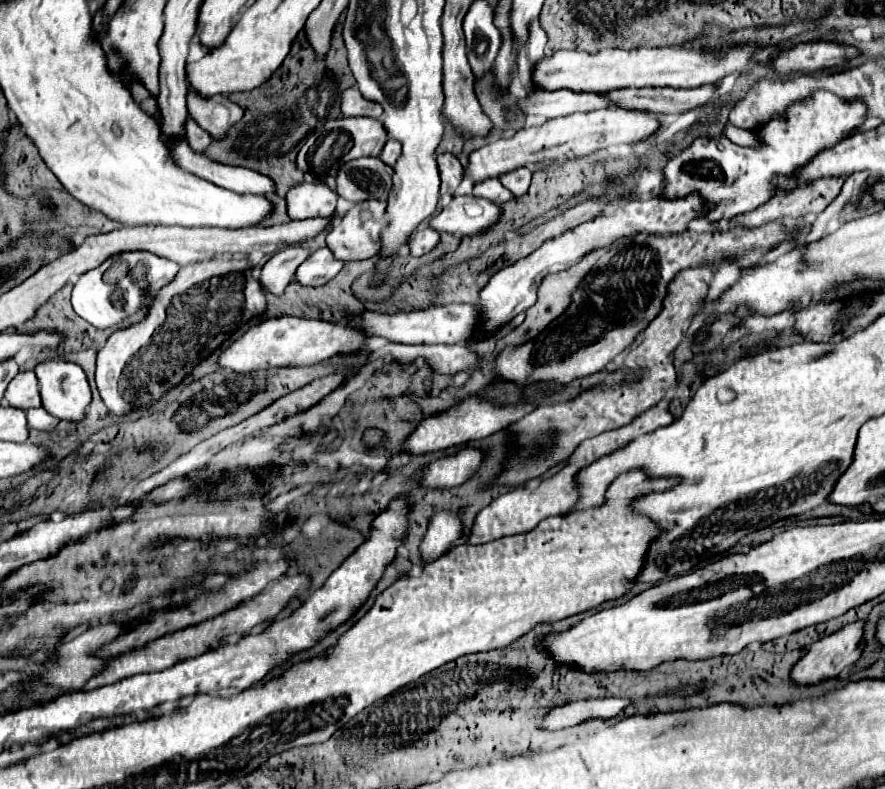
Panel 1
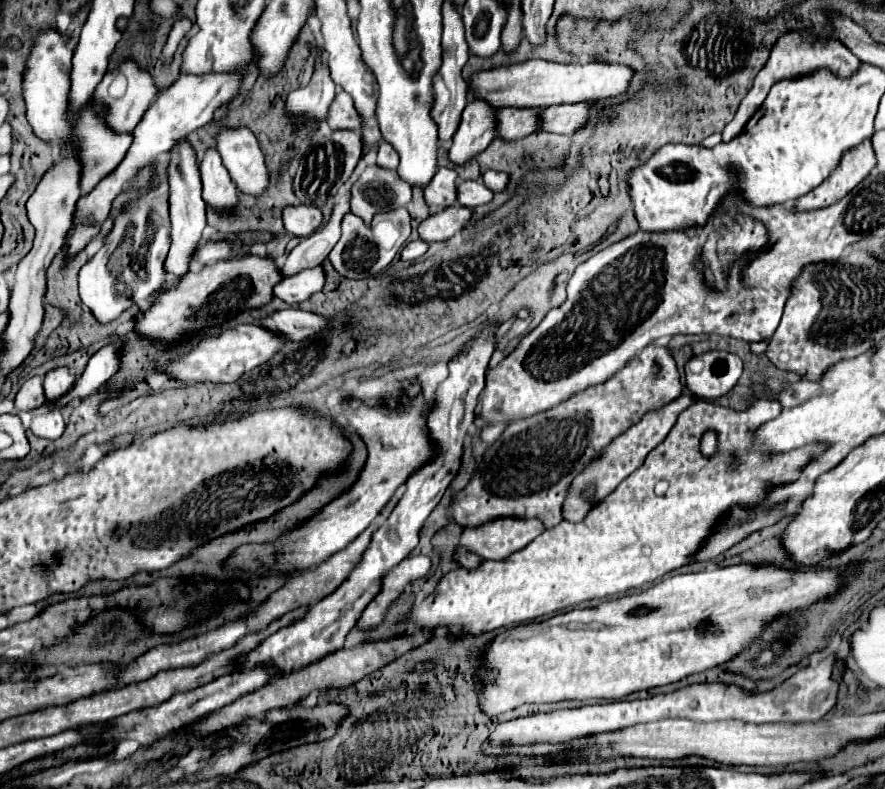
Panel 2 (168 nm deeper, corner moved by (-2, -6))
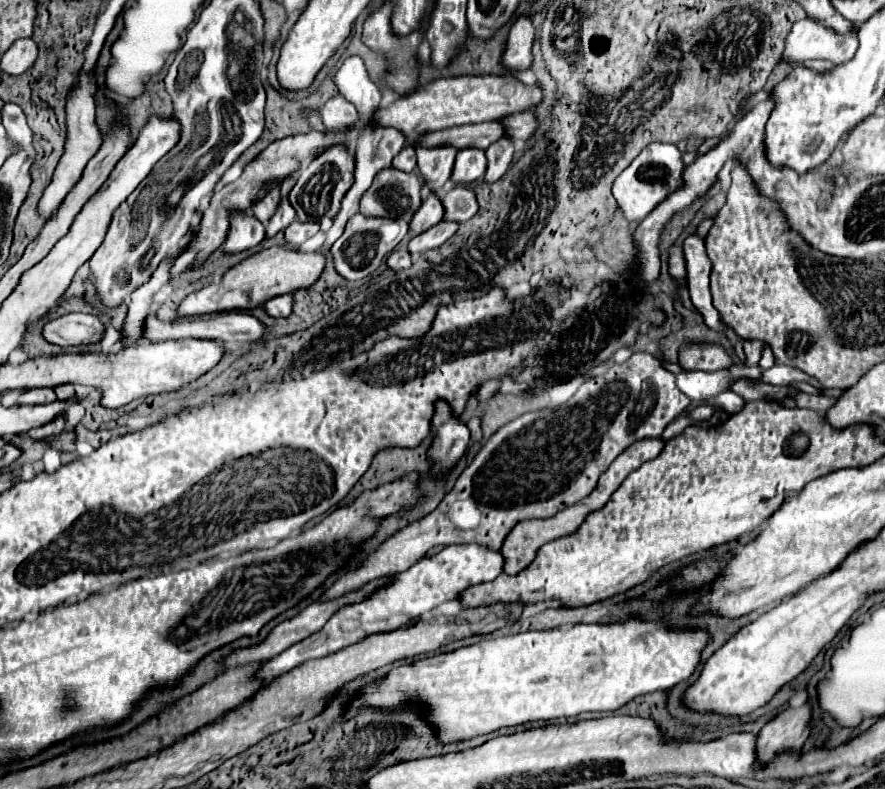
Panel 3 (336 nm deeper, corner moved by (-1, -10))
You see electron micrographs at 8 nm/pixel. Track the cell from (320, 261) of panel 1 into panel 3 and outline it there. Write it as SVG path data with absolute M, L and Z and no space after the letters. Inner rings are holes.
M294 292L284 294L284 296L274 296L274 298L270 298L270 300L264 304L266 312L268 312L270 316L276 316L276 318L278 318L278 316L290 316L292 306L294 306Z

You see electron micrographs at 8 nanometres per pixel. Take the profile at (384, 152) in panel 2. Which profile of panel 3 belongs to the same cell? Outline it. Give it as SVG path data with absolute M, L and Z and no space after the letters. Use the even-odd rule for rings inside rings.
M404 146L404 148L394 156L392 168L398 168L398 170L402 170L402 172L412 172L412 170L416 168L416 154L414 154L414 150L410 150L410 146Z

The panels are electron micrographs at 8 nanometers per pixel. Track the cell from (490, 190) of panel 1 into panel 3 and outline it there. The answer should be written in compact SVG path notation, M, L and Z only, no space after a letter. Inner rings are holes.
M456 186L446 196L442 198L444 204L444 220L454 220L454 222L466 222L478 212L478 202L474 190L466 186Z

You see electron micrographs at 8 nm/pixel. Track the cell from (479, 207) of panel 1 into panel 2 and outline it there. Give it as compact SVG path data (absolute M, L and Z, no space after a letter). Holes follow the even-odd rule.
M449 206L419 224L419 238L423 242L445 242L459 232L471 218L471 210L465 206Z

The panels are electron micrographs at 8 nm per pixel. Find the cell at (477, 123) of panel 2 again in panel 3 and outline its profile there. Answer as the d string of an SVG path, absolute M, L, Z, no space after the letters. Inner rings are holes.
M460 150L456 154L454 170L452 170L452 182L454 184L468 184L478 178L482 178L486 172L486 154L484 150Z

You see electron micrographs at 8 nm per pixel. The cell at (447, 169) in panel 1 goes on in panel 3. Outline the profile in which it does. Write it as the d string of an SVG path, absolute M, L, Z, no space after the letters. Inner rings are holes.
M432 192L432 194L422 202L422 206L418 208L418 212L414 214L414 218L412 218L412 222L410 222L410 228L412 228L414 234L420 234L420 232L428 230L430 226L438 224L442 218L444 218L442 200Z

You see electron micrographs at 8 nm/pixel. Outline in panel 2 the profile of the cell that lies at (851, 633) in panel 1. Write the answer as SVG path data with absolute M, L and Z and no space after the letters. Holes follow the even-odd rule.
M829 656L819 662L817 668L801 668L795 676L785 680L781 686L775 686L763 694L747 694L733 684L693 684L669 694L657 694L645 700L625 700L613 704L583 706L577 710L557 710L551 714L533 714L503 722L489 736L489 742L511 742L511 744L535 744L535 742L569 742L575 738L621 730L625 726L655 722L659 718L689 718L699 722L711 720L729 720L739 718L745 722L815 722L821 720L833 706L837 698L837 684L831 680L835 658Z

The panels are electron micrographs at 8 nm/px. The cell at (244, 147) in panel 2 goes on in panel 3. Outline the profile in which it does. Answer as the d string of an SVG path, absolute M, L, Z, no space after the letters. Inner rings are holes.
M270 190L270 194L266 194L266 198L262 198L262 202L258 202L258 206L254 206L252 214L254 214L262 224L266 224L266 222L272 218L272 214L276 212L278 198L280 198L280 190Z

